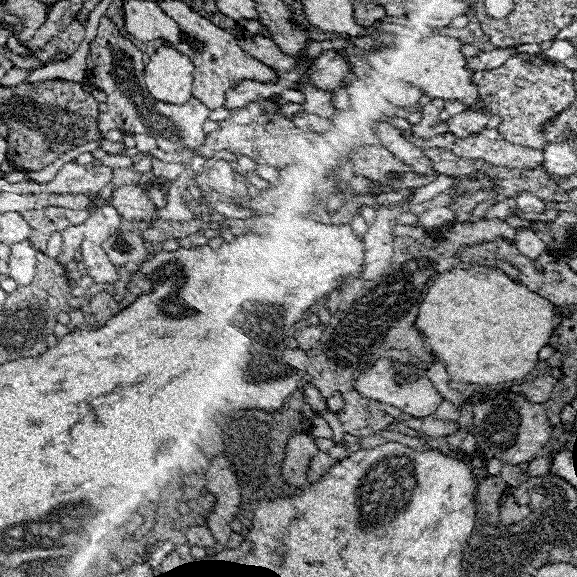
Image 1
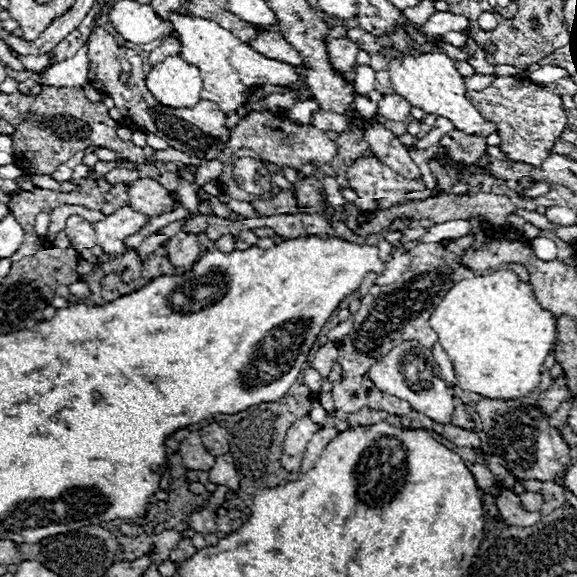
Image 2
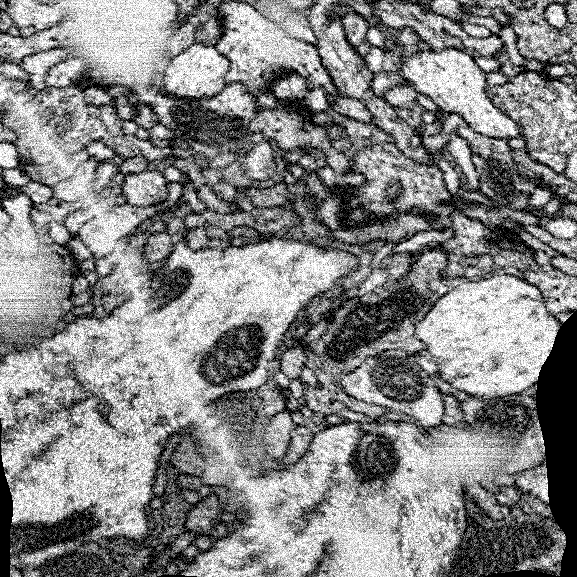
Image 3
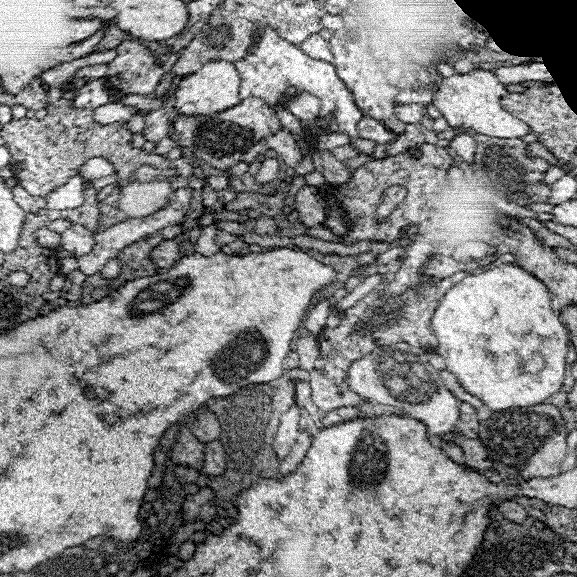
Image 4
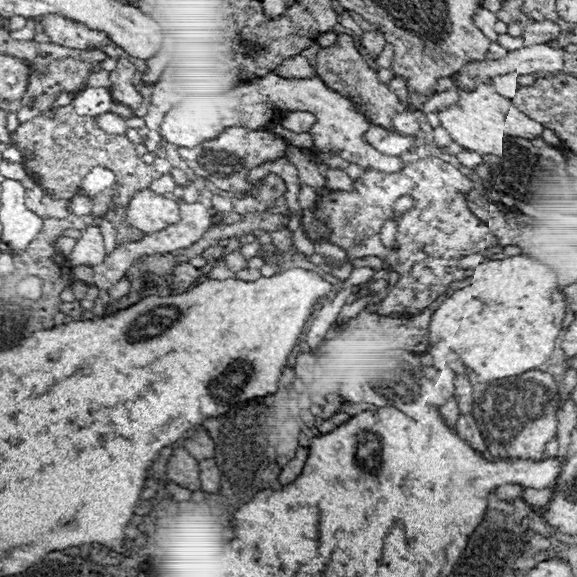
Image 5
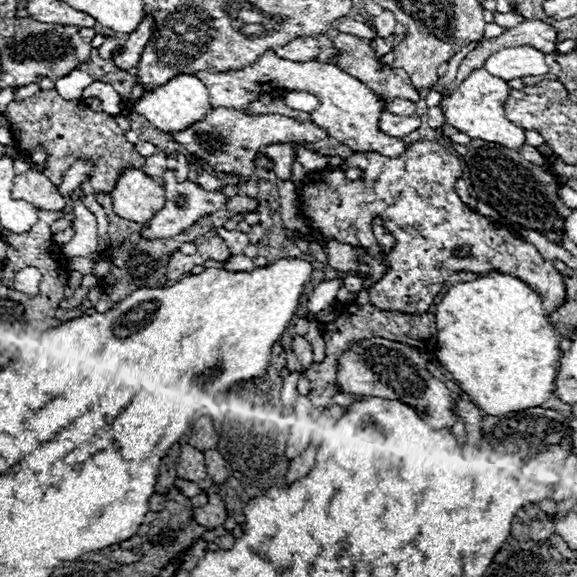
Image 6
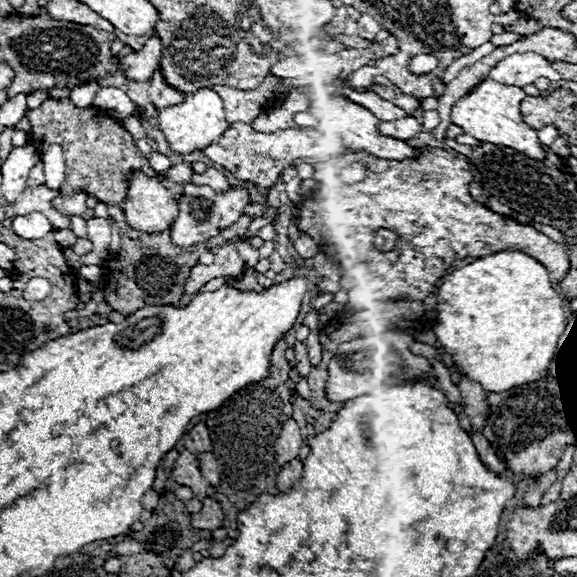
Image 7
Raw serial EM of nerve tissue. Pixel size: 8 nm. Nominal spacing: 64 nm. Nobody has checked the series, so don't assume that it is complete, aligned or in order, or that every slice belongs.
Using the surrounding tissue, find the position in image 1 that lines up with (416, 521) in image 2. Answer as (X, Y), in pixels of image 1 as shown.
(421, 524)

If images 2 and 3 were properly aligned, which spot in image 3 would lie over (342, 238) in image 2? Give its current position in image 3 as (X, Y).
(325, 234)

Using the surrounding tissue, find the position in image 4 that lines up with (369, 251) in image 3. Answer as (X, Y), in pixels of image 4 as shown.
(367, 254)

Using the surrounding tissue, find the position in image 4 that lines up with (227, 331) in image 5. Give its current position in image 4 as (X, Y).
(224, 309)

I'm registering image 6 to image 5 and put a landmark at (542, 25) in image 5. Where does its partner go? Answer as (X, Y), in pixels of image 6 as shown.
(524, 25)

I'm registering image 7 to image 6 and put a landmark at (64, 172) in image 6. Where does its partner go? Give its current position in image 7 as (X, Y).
(75, 182)

